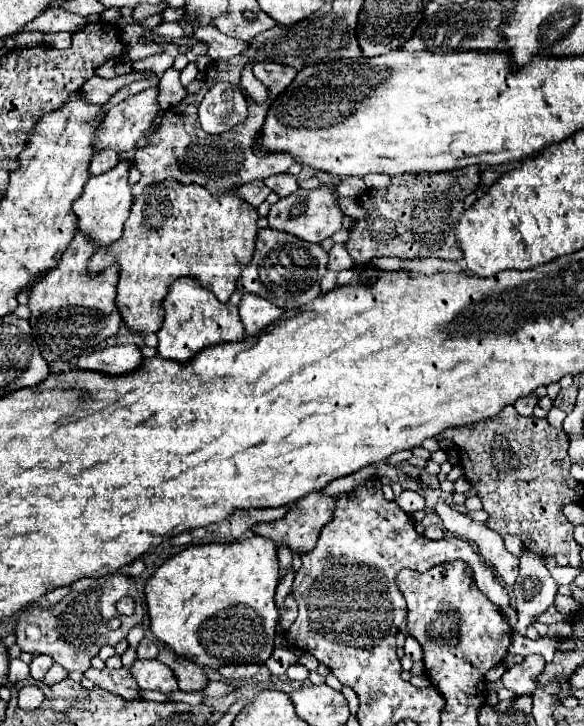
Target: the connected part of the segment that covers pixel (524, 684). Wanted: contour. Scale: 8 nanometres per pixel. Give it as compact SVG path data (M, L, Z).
M532 654L532 656L526 656L524 662L510 666L502 674L502 682L518 696L532 694L536 690L536 680L542 670L544 670L544 658L540 654Z

